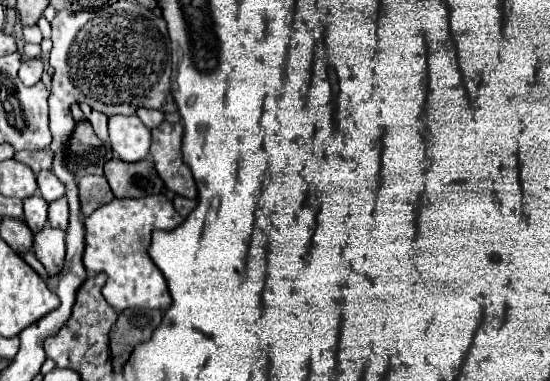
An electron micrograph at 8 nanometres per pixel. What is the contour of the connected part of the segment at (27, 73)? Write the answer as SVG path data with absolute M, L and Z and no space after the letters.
M24 57L22 67L20 67L20 71L18 71L18 77L22 79L24 85L36 85L36 83L40 81L42 73L44 73L44 63L42 63L38 57L36 57L36 59Z

